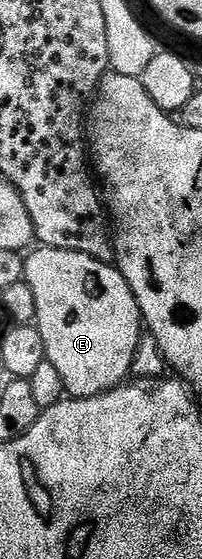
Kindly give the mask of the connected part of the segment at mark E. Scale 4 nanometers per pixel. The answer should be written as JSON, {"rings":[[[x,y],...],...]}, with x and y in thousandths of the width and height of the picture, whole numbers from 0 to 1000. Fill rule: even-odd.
{"rings":[[[188,440],[173,442],[144,456],[124,460],[129,490],[119,499],[134,512],[158,519],[158,526],[178,526],[178,555],[188,556],[178,585],[198,590],[198,605],[218,605],[228,644],[257,648],[257,655],[277,655],[277,662],[292,664],[297,676],[317,676],[332,710],[376,716],[426,716],[441,708],[490,708],[495,705],[550,701],[564,694],[589,692],[589,689],[644,673],[644,657],[663,646],[663,635],[713,599],[703,556],[683,546],[678,533],[653,526],[653,519],[634,512],[624,499],[604,494],[604,488],[584,485],[559,470],[520,465],[480,465],[436,454],[396,454],[391,451],[342,451],[337,447],[277,447],[272,444],[213,444]]]}

